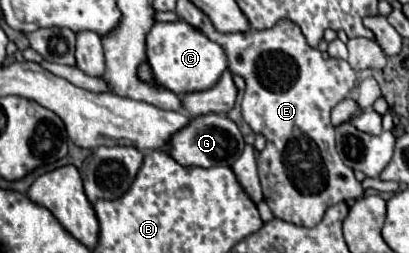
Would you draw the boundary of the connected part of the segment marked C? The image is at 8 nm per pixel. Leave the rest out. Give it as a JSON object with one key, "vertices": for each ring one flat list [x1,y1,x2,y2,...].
{"vertices":[[184,21,156,23,146,37,146,55,158,85,162,85,168,91,174,91,176,95,210,89,228,69,228,59,224,49,220,49,220,45,204,37]]}

